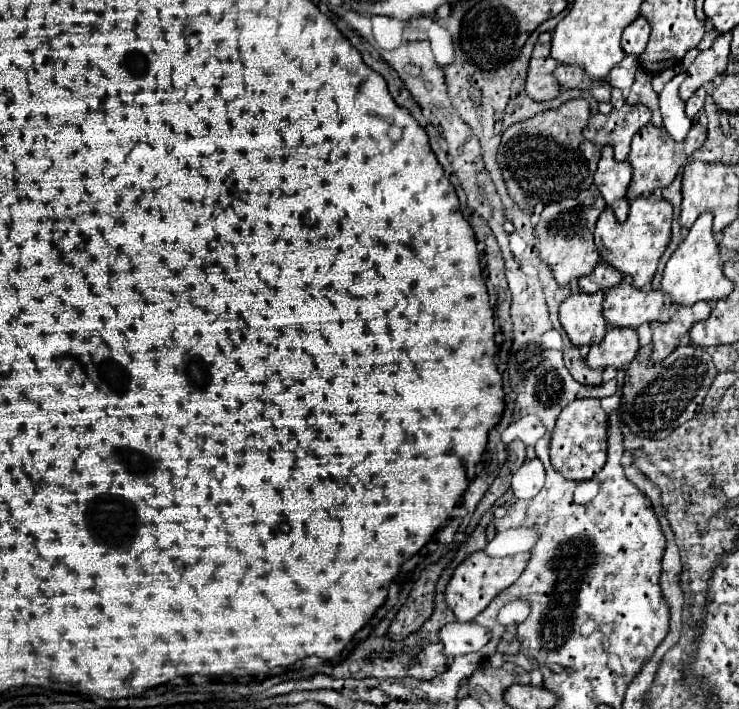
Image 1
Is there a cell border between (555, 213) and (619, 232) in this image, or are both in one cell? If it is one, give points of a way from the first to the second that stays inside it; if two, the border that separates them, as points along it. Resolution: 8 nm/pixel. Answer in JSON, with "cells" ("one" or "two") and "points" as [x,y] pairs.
{"cells":"two","points":[[600,262],[600,257],[597,248],[594,244],[594,230],[597,224],[597,219],[601,216],[601,213],[607,208]]}

